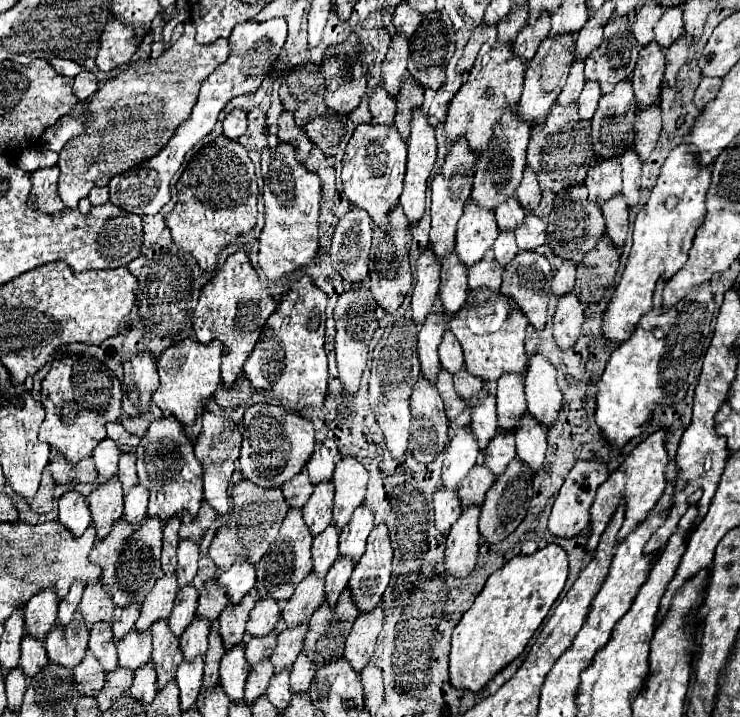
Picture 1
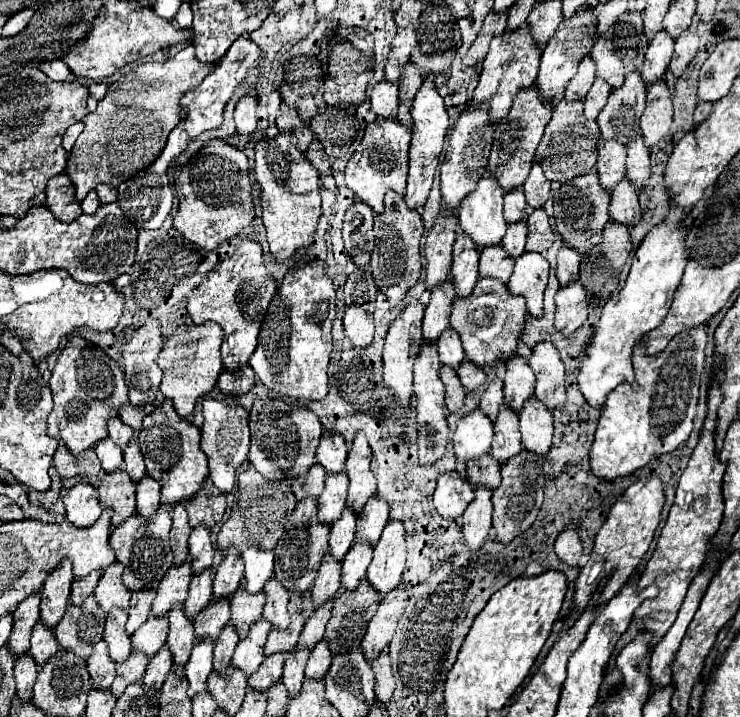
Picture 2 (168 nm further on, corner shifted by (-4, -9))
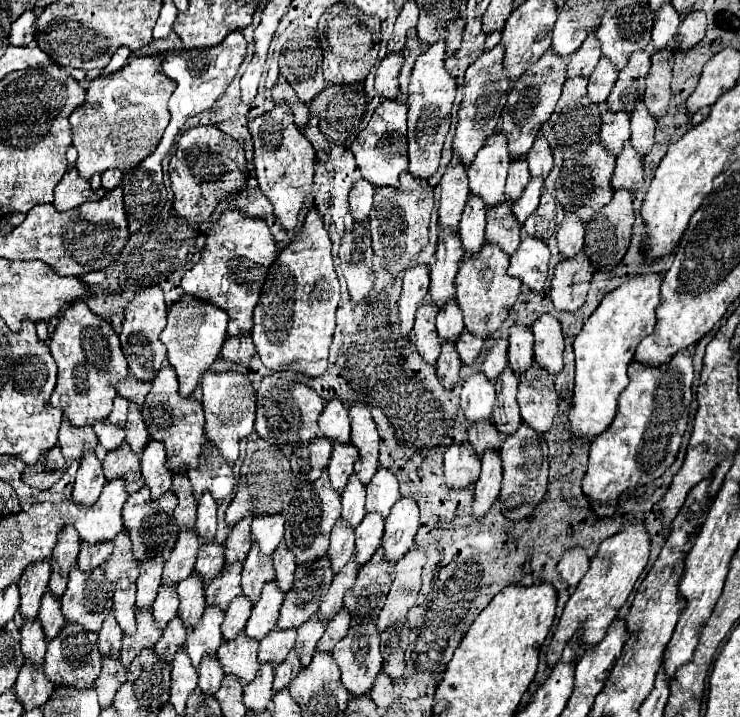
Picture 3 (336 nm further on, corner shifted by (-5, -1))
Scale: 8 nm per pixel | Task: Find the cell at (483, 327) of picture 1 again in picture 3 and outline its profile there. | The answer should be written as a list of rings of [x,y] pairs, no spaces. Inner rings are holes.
[[[487,242],[481,254],[477,254],[477,258],[469,258],[469,254],[463,254],[461,270],[457,272],[455,278],[455,290],[457,290],[455,298],[463,310],[465,328],[471,334],[477,334],[481,338],[493,334],[503,324],[513,302],[517,300],[521,290],[521,280],[509,276],[507,266],[509,266],[509,256],[499,246]]]

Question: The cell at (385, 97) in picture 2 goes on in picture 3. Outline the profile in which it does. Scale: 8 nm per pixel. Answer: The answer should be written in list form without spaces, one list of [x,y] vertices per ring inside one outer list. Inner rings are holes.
[[[389,52],[381,60],[381,64],[377,66],[377,74],[375,74],[375,90],[379,96],[391,98],[391,100],[395,100],[399,96],[397,74],[399,74],[401,66],[403,66],[403,54],[401,52]]]

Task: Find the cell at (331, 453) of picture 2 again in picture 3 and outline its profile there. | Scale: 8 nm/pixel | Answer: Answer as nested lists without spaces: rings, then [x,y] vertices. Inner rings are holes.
[[[329,398],[319,418],[319,430],[333,442],[349,442],[349,414],[339,398]]]

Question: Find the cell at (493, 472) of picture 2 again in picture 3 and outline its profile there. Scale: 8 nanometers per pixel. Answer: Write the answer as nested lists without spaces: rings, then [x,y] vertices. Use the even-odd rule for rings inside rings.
[[[471,422],[469,424],[469,442],[471,446],[481,454],[485,448],[489,446],[499,446],[501,438],[497,434],[497,428],[493,426],[493,422]]]

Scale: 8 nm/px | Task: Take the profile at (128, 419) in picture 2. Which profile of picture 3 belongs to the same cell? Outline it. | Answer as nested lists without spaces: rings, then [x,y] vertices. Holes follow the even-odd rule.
[[[131,374],[127,378],[123,378],[121,382],[117,382],[117,392],[123,398],[127,398],[127,400],[137,402],[139,406],[143,404],[143,400],[145,400],[145,396],[147,396],[149,390],[151,390],[151,384],[149,382],[137,382]]]

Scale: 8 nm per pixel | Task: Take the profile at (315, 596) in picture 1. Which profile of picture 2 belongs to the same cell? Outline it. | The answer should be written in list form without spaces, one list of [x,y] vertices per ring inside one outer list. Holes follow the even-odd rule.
[[[324,556],[320,570],[316,574],[316,580],[310,588],[312,592],[312,604],[314,608],[322,606],[324,602],[330,602],[336,598],[338,590],[340,590],[340,560],[334,560],[332,556]]]

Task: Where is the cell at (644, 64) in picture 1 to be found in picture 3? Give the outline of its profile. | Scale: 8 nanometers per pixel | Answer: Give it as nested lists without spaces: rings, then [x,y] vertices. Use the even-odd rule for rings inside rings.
[[[667,2],[667,6],[661,6],[661,10],[655,12],[655,26],[653,26],[653,42],[655,48],[661,50],[665,48],[673,36],[677,34],[681,16],[677,14],[677,10],[673,10],[673,6]]]

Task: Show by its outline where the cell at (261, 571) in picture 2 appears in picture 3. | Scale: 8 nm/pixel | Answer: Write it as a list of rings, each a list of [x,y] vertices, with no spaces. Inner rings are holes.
[[[283,512],[261,514],[253,520],[251,534],[253,534],[253,542],[257,542],[261,548],[261,556],[271,556],[275,548],[283,542],[285,536],[283,524],[285,524]]]

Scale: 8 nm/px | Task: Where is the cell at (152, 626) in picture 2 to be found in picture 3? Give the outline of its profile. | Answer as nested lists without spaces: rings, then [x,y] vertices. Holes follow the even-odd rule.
[[[165,582],[161,584],[161,590],[153,602],[153,618],[155,624],[159,628],[165,628],[169,618],[177,616],[177,608],[179,608],[179,598],[177,598],[177,586],[165,586]]]

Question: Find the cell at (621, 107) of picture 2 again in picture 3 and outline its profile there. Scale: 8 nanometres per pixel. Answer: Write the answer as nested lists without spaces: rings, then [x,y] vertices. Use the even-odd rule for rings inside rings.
[[[635,50],[629,58],[629,64],[619,72],[619,78],[607,98],[607,106],[611,112],[633,112],[635,104],[645,94],[645,76],[649,72],[651,60],[645,50]]]

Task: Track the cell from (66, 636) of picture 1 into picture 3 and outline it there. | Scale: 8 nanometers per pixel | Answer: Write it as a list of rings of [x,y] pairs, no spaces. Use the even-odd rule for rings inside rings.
[[[73,564],[61,604],[67,622],[97,632],[113,608],[113,584],[105,578],[103,566],[85,574],[77,564]]]

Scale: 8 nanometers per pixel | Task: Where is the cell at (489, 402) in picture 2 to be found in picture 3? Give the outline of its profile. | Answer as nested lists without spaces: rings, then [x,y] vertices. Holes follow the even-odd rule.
[[[501,338],[499,342],[495,342],[487,354],[485,354],[485,362],[483,362],[483,372],[489,380],[497,380],[497,376],[503,372],[507,364],[507,338]]]

